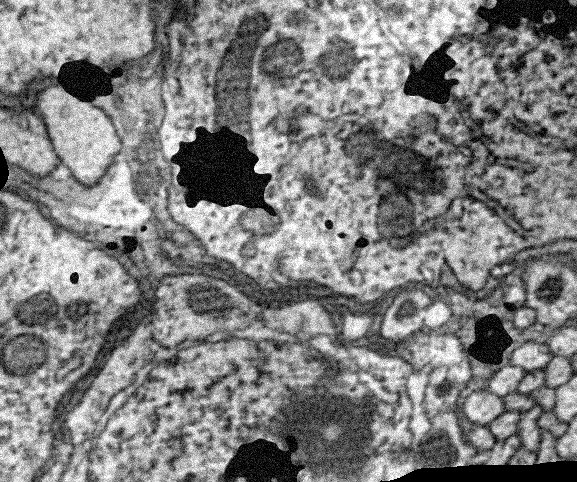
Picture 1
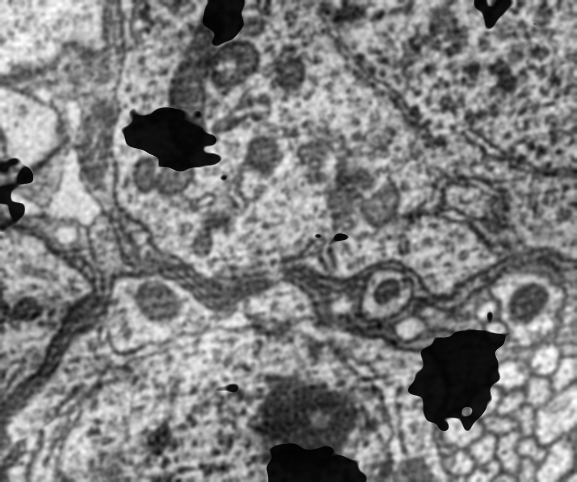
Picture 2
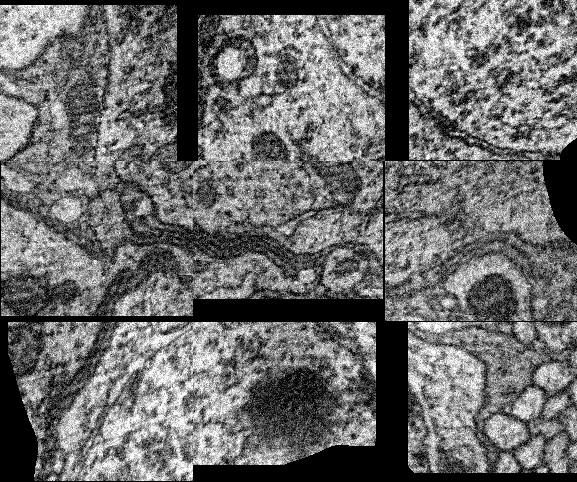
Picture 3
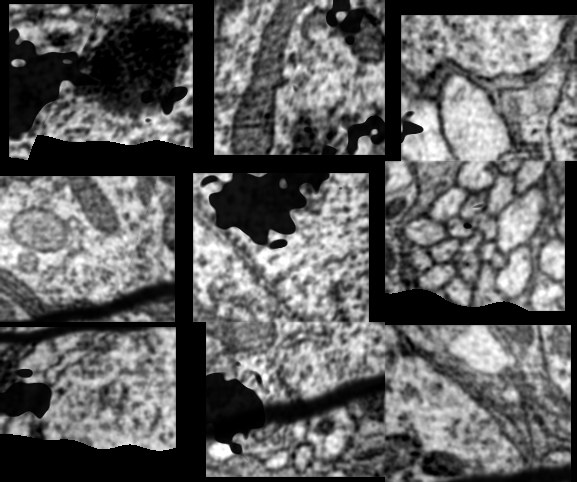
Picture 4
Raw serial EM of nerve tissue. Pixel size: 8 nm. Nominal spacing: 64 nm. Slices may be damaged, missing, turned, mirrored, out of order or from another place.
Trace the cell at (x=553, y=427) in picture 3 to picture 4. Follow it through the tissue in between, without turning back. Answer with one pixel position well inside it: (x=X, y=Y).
(x=458, y=231)

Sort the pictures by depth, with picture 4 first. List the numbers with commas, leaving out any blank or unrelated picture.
4, 1, 2, 3

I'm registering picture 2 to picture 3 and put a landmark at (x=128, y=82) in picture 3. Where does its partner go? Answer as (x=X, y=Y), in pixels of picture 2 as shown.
(x=142, y=82)

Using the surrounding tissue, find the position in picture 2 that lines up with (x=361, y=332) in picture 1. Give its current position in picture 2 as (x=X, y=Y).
(x=338, y=316)

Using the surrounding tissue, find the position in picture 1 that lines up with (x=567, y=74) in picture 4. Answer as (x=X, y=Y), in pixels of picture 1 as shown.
(x=165, y=76)

